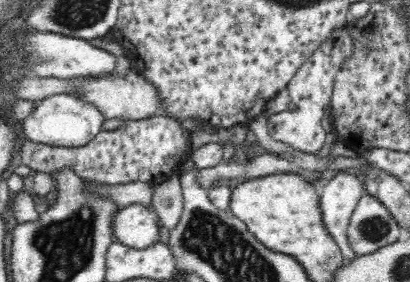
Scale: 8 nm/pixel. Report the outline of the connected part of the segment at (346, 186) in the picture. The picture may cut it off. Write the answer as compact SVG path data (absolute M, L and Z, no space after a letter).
M341 172L325 178L319 183L319 188L326 229L341 248L344 263L355 261L358 256L350 246L348 228L358 202L368 195L366 182L355 174Z

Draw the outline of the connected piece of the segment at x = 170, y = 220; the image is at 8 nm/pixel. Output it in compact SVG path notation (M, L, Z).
M172 174L164 183L154 184L154 198L150 208L156 211L168 231L172 232L183 213L183 191L180 175Z

